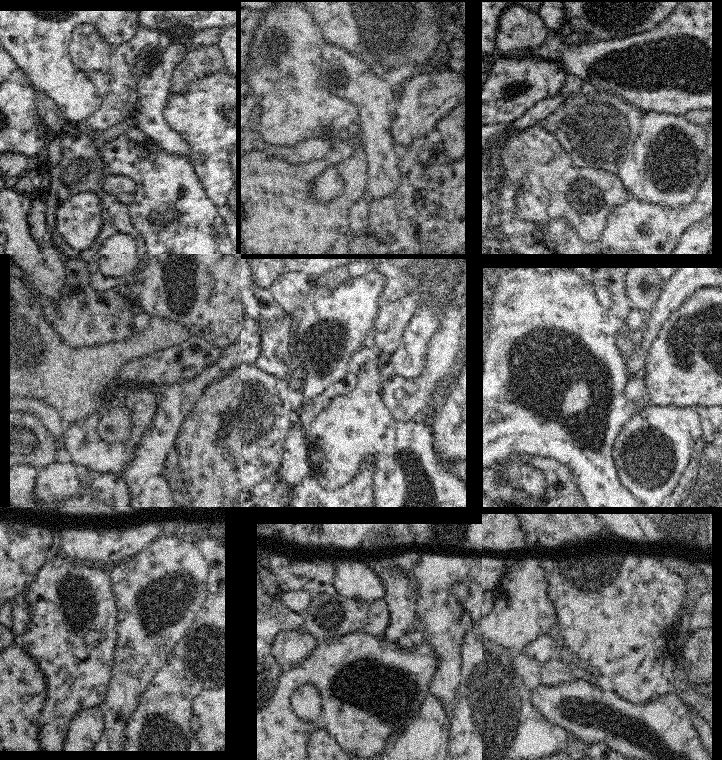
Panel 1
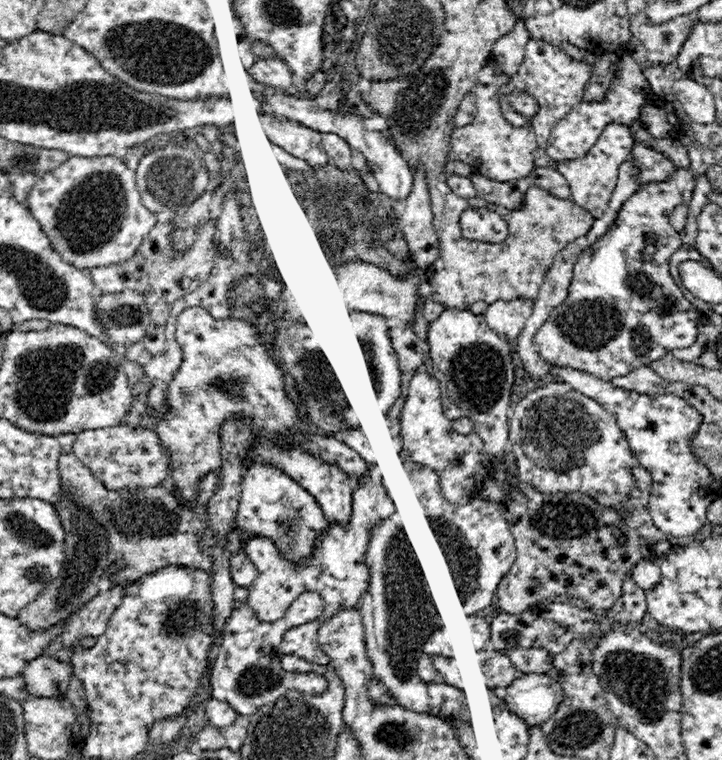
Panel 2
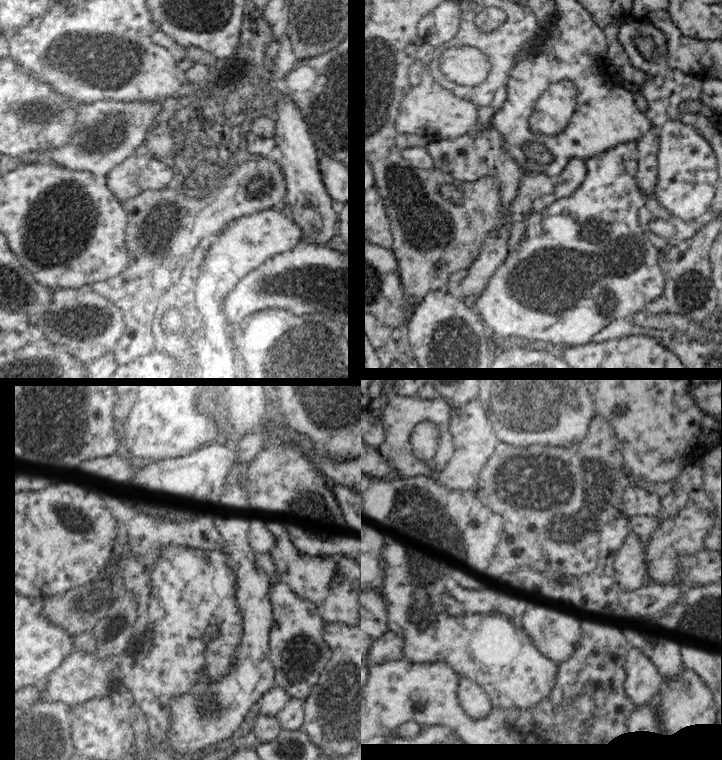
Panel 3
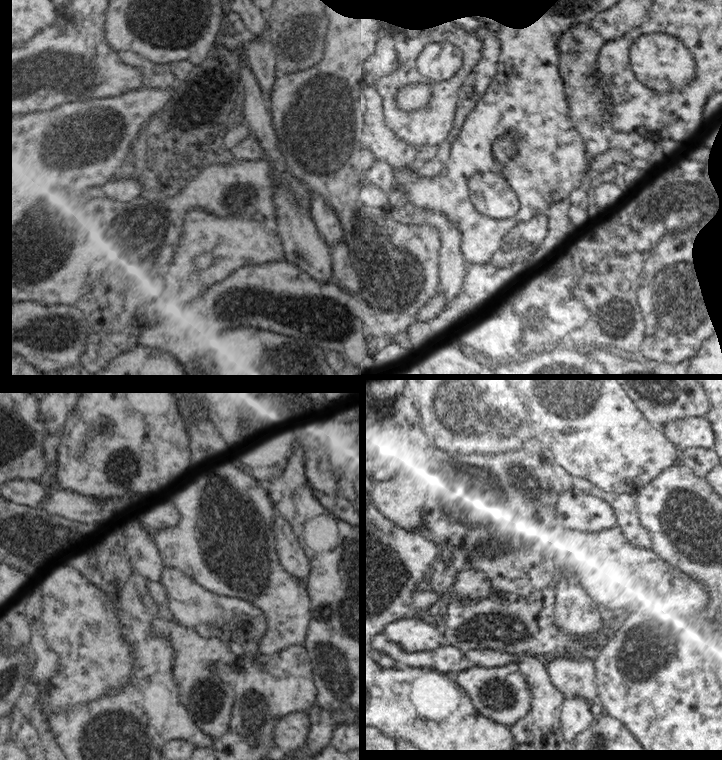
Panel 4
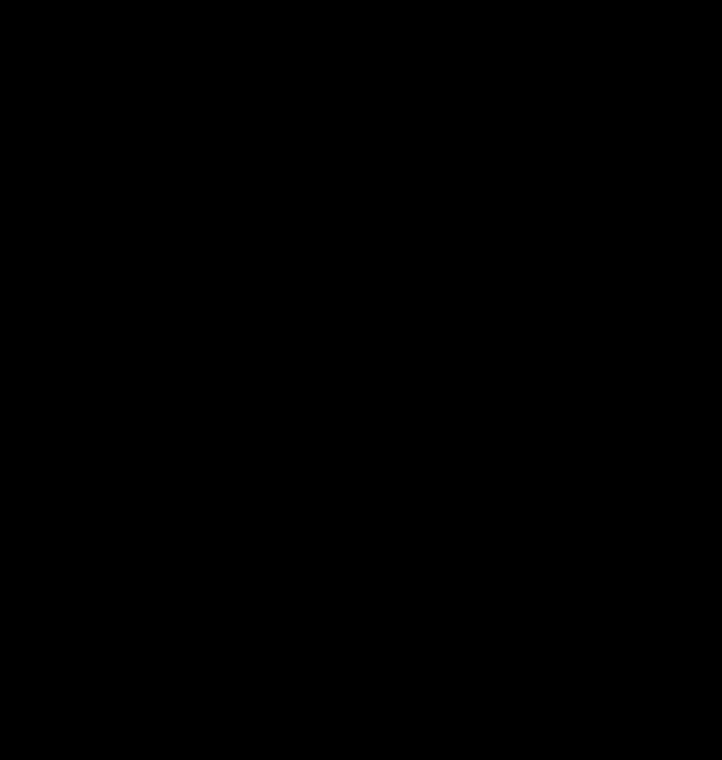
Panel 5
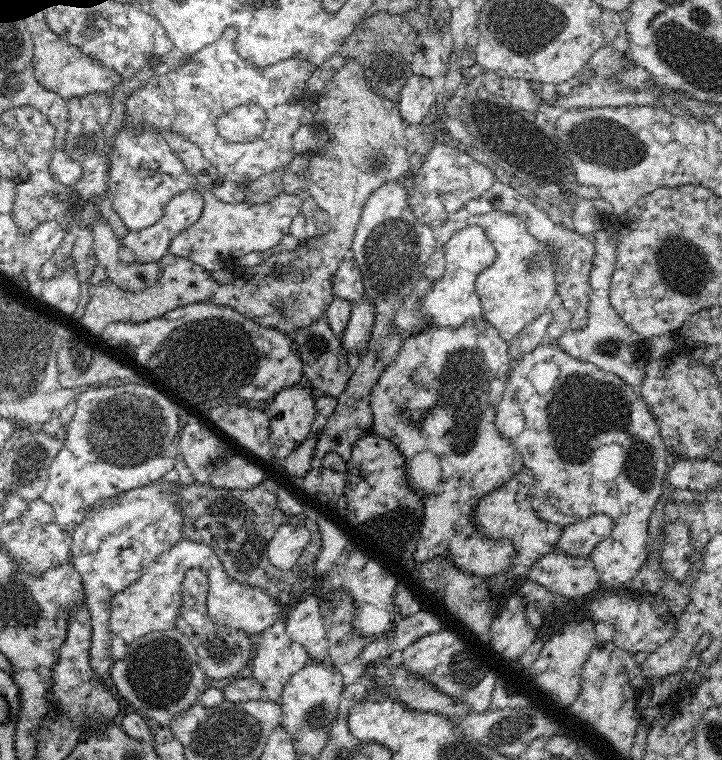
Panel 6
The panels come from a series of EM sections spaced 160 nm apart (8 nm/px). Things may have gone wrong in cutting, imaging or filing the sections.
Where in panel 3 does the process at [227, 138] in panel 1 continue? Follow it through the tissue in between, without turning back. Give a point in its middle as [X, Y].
[556, 106]

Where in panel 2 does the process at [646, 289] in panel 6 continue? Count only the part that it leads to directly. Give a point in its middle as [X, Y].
[90, 209]

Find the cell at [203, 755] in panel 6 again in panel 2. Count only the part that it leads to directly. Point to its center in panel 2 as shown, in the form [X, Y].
[534, 698]

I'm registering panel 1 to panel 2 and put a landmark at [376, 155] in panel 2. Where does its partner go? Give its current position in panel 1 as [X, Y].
[417, 119]

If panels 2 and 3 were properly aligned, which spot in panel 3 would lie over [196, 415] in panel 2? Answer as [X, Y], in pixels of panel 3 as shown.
[201, 430]

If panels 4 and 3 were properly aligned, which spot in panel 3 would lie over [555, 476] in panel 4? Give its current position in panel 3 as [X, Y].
[617, 458]

